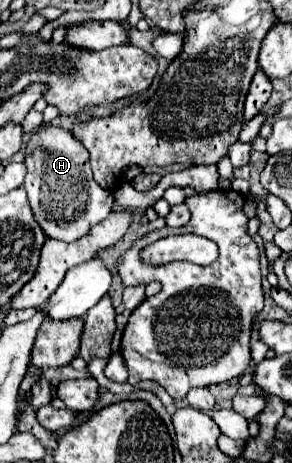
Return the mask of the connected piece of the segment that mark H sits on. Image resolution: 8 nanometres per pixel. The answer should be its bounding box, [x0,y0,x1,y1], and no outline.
[24,127,112,243]

